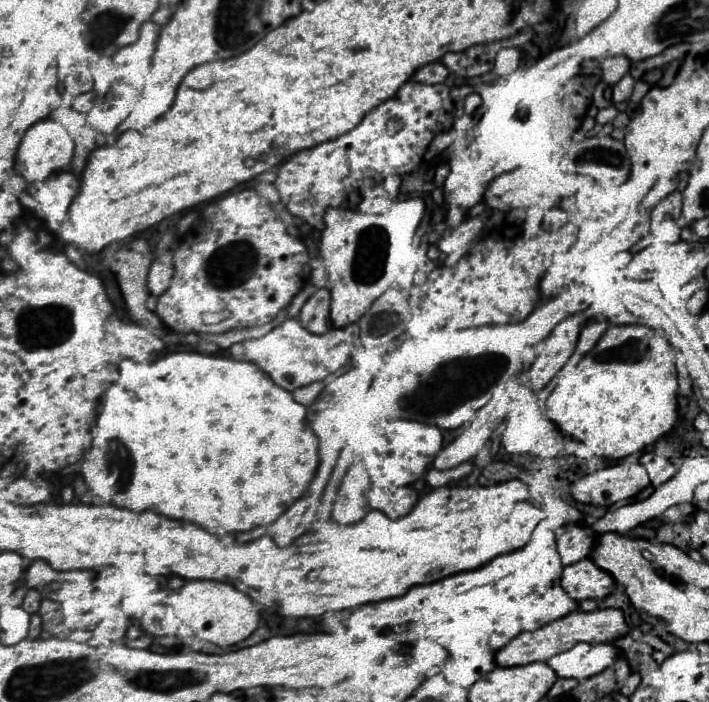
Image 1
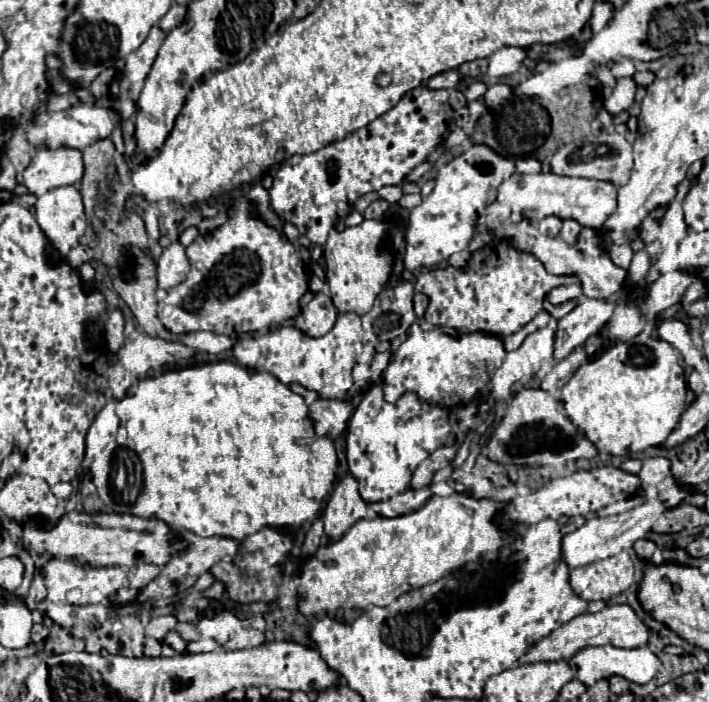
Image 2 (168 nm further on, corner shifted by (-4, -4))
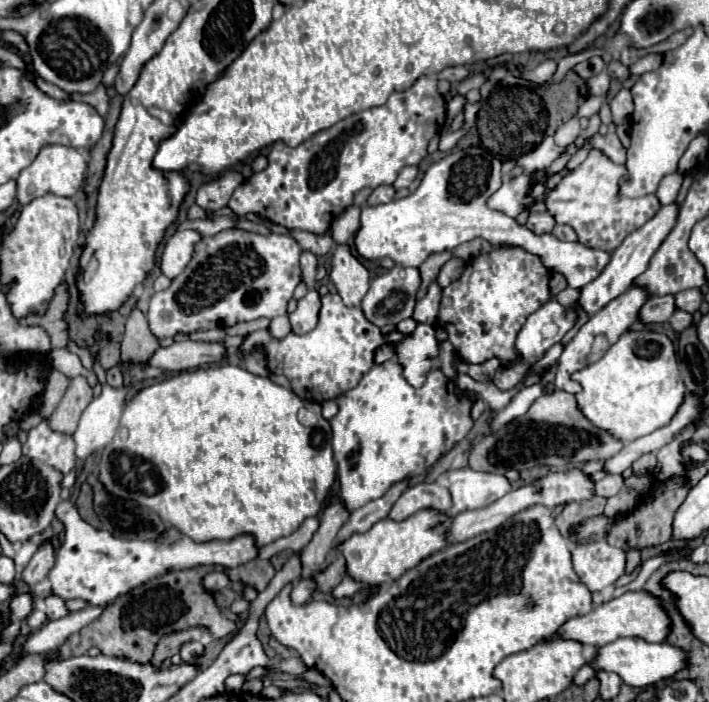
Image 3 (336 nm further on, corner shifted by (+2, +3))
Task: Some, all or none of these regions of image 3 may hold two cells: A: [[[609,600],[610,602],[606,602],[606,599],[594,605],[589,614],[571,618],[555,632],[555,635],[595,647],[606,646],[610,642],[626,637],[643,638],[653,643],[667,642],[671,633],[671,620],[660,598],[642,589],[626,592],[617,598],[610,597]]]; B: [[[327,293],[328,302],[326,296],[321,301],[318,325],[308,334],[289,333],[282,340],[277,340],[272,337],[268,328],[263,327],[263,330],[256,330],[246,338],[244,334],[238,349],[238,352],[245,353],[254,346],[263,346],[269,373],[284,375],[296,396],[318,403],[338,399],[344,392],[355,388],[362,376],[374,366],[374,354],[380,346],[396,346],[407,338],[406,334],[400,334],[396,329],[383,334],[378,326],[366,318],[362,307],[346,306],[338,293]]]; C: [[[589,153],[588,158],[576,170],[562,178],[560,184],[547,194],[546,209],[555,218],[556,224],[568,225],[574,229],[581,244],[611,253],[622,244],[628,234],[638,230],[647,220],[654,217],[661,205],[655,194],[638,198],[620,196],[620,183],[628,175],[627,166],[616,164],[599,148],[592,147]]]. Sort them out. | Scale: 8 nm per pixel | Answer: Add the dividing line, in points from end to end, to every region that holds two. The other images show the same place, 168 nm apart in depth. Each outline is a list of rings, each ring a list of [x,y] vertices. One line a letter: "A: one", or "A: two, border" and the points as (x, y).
A: one
B: one
C: one

